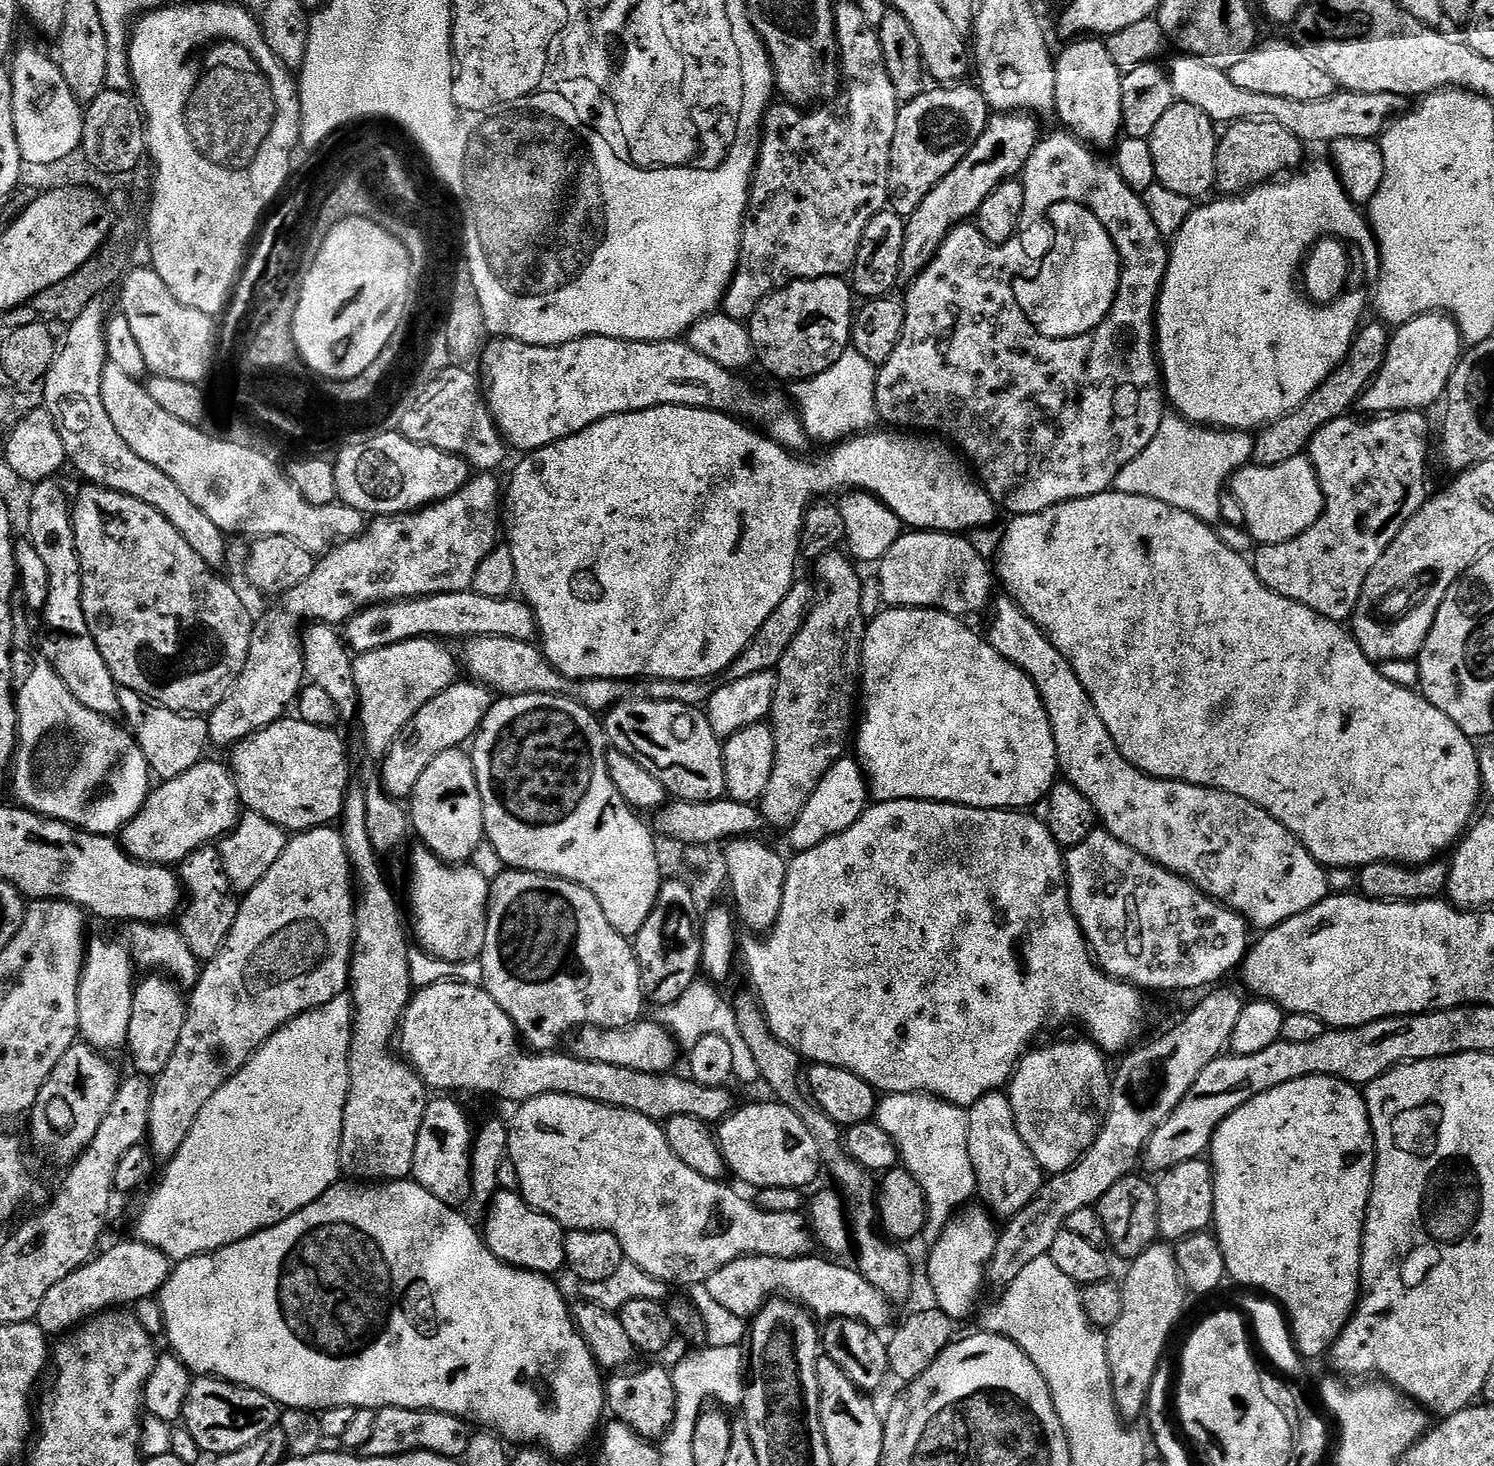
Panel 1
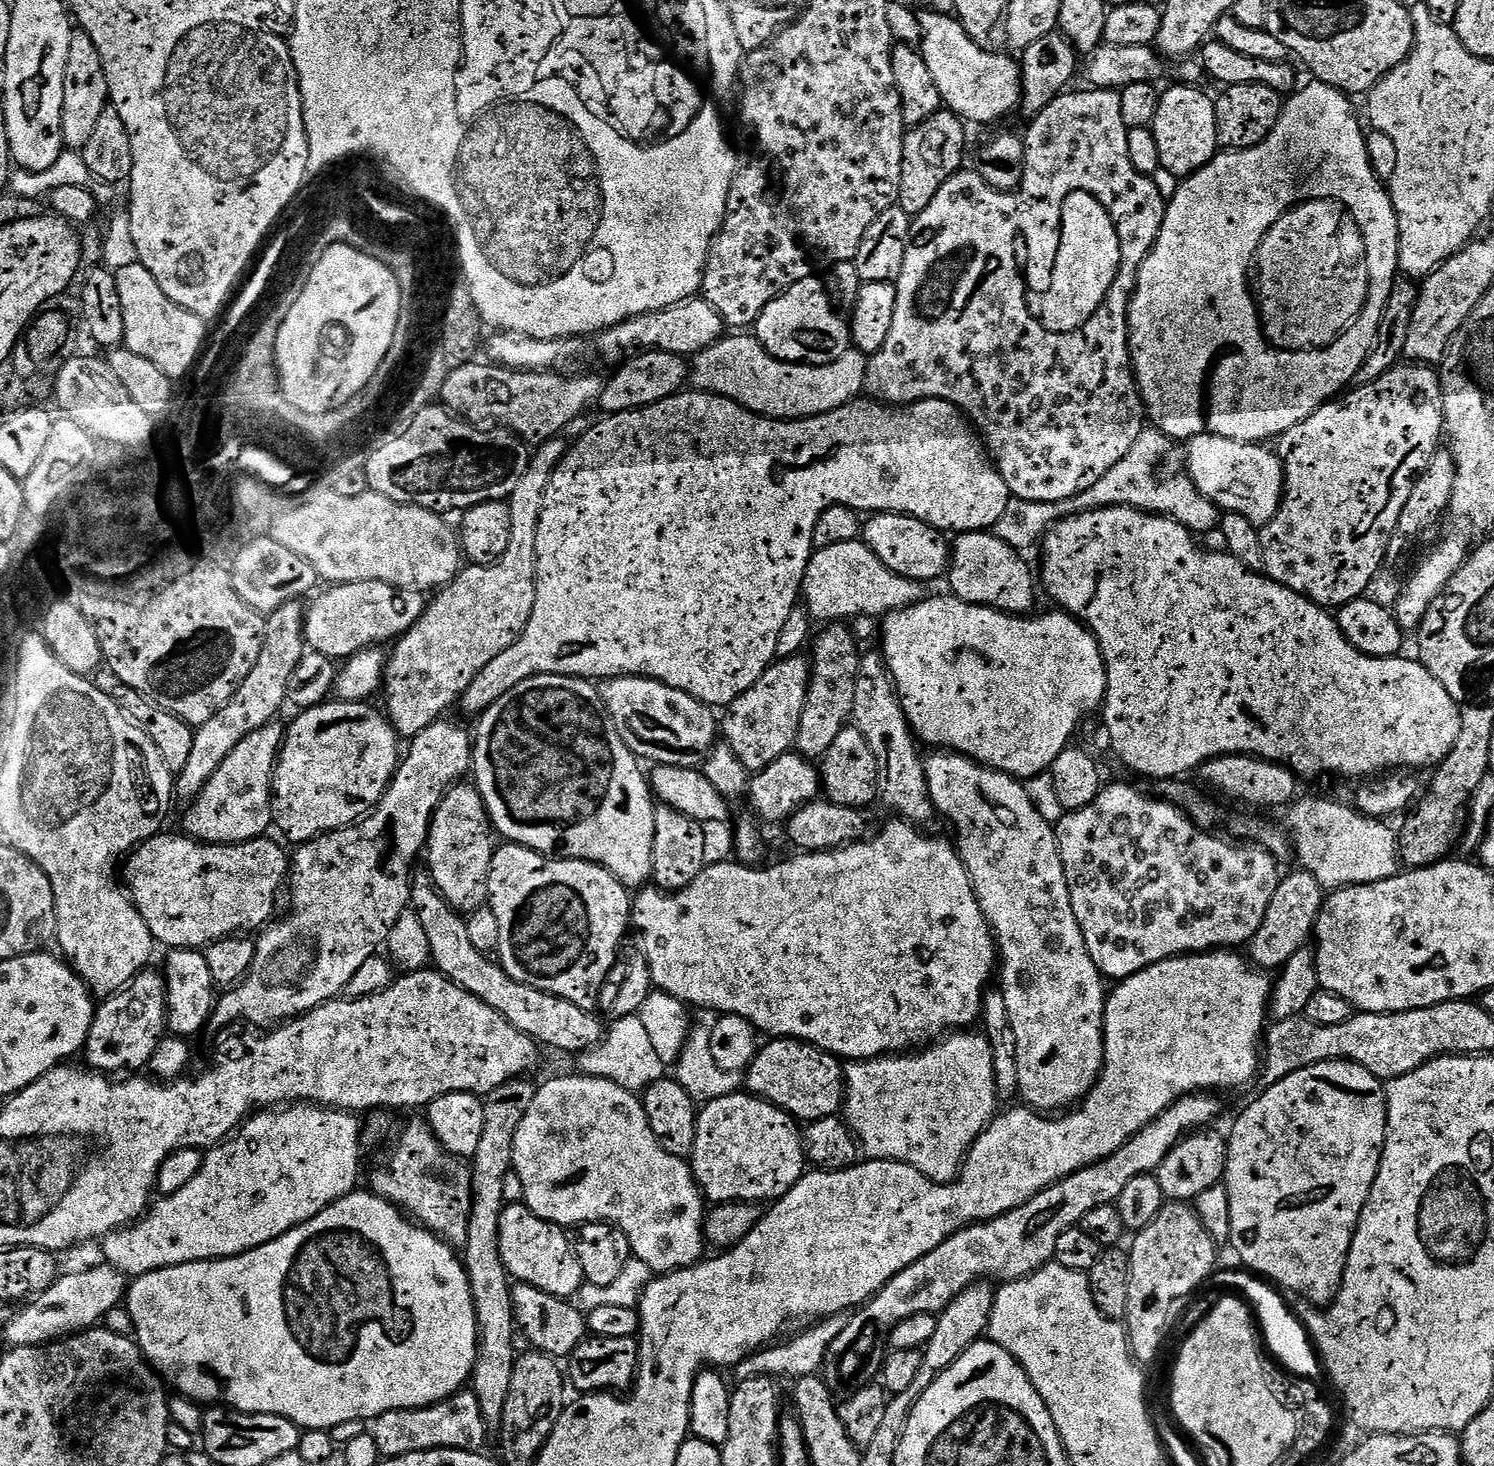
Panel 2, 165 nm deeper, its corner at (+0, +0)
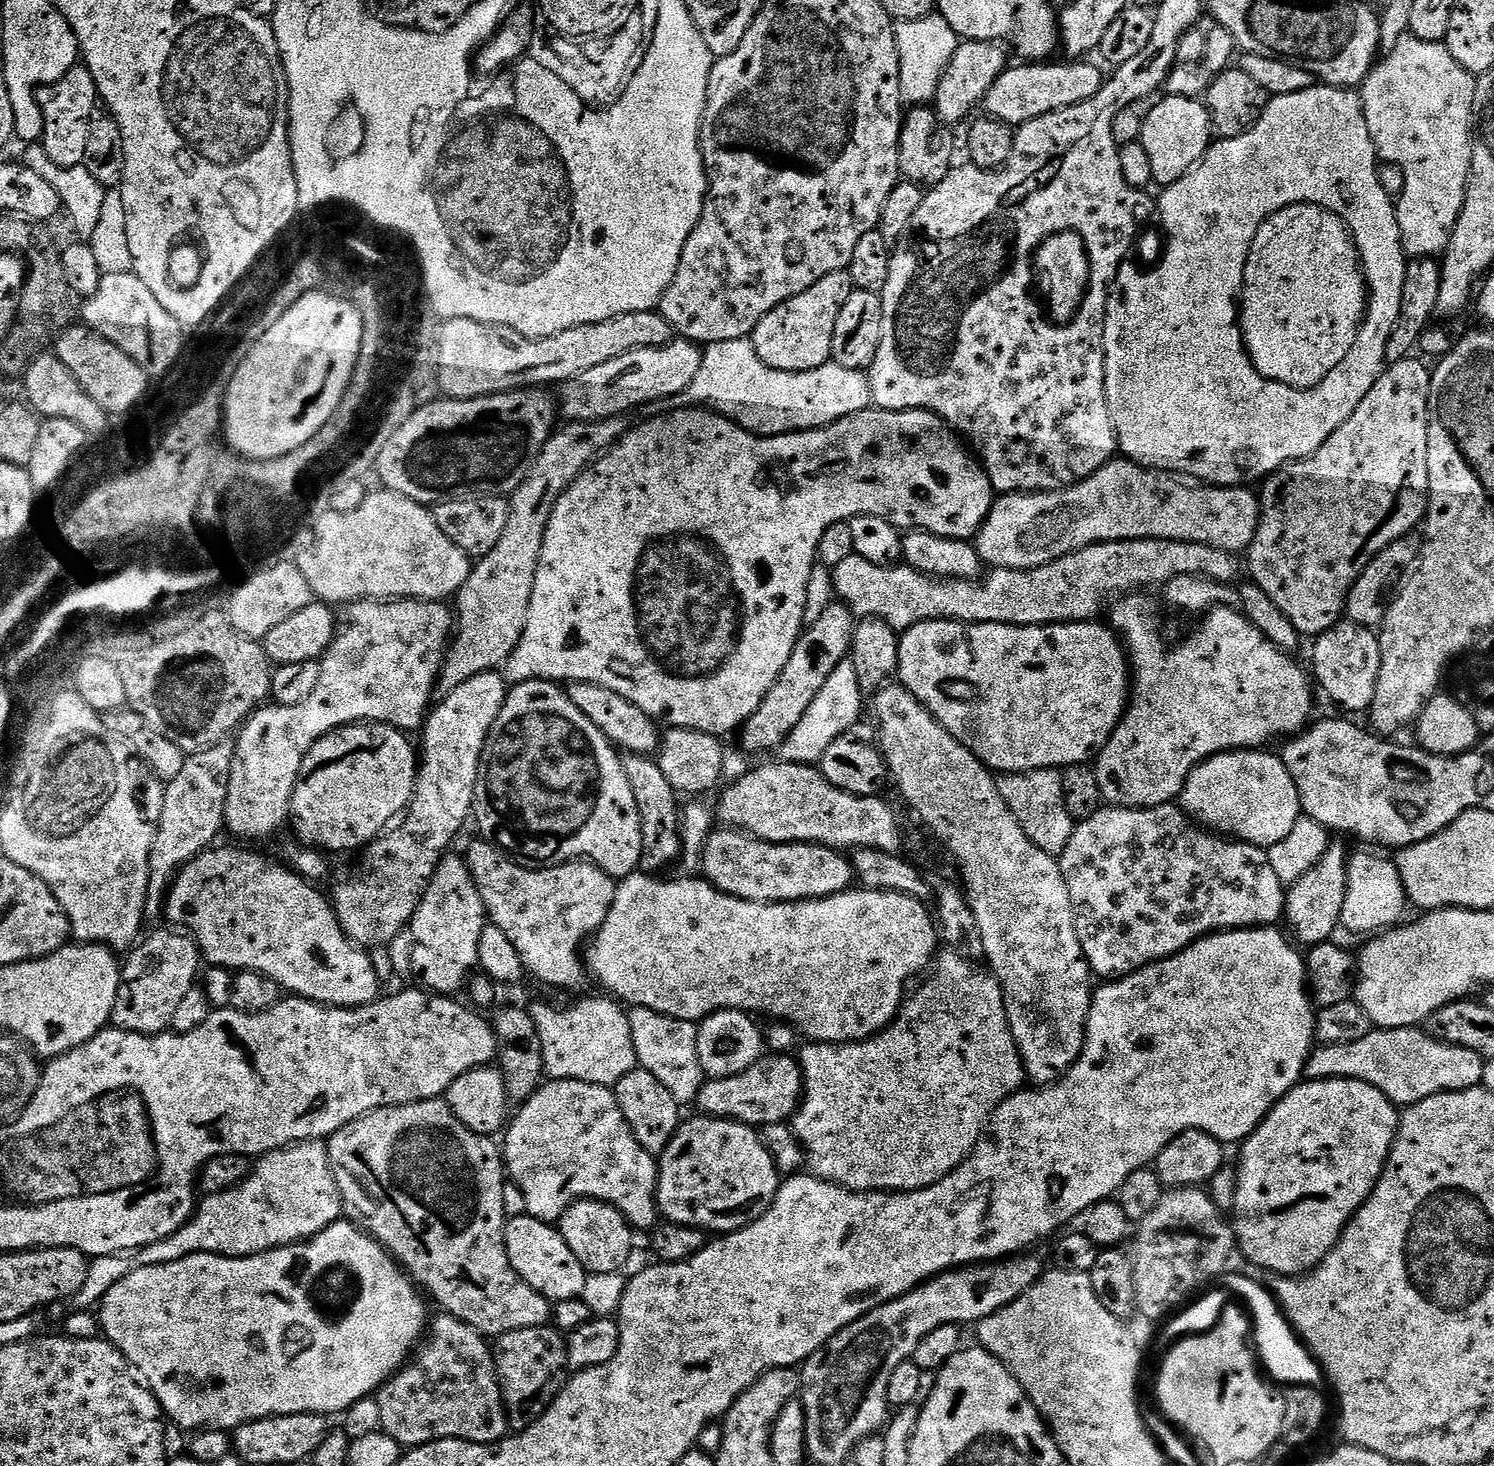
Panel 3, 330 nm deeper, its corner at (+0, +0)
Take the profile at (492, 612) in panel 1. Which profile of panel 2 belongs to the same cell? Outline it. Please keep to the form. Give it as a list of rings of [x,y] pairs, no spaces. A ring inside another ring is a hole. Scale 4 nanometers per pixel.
[[[360,582],[360,583],[348,583],[341,585],[333,585],[326,589],[328,591],[322,593],[312,604],[309,603],[307,610],[305,611],[304,618],[304,628],[303,637],[305,639],[305,645],[313,652],[322,653],[323,656],[331,660],[347,660],[351,656],[355,656],[360,651],[365,651],[371,649],[375,646],[384,646],[384,644],[389,640],[389,642],[395,642],[404,636],[411,628],[416,625],[418,618],[422,618],[424,609],[426,607],[426,599],[424,600],[425,593],[423,591],[417,590],[415,588],[396,588],[392,584],[386,584],[382,582]]]

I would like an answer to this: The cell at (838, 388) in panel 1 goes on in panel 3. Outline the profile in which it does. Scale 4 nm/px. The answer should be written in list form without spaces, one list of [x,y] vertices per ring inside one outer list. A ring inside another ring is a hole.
[[[751,339],[727,340],[726,342],[714,342],[707,345],[703,349],[704,357],[702,358],[702,366],[698,366],[698,374],[694,378],[694,382],[690,382],[690,386],[686,386],[686,390],[682,390],[682,394],[678,394],[675,398],[666,398],[659,400],[653,404],[647,405],[646,412],[649,417],[665,416],[667,412],[674,412],[682,408],[703,408],[713,412],[720,413],[728,420],[741,424],[748,432],[754,432],[757,436],[784,436],[787,432],[805,432],[811,428],[825,428],[828,424],[838,422],[842,418],[846,418],[850,414],[858,414],[864,412],[867,408],[873,407],[872,391],[870,390],[870,382],[864,372],[858,370],[846,370],[846,366],[838,366],[834,362],[829,362],[818,366],[809,372],[783,372],[782,370],[774,370],[770,366],[766,366],[766,362],[762,362],[762,358],[758,358],[758,354],[754,350]]]

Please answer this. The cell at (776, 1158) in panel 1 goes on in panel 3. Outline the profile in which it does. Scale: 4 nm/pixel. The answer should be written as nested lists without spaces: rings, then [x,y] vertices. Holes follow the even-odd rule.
[[[696,1114],[693,1120],[685,1119],[681,1123],[670,1146],[659,1153],[656,1207],[659,1215],[669,1224],[703,1229],[708,1234],[740,1232],[772,1208],[781,1183],[782,1174],[776,1169],[763,1135],[753,1125]]]

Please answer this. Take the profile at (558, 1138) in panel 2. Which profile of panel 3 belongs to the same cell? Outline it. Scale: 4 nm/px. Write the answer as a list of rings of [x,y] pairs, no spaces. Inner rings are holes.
[[[549,1079],[541,1083],[528,1100],[523,1101],[521,1108],[524,1109],[517,1116],[515,1113],[507,1125],[508,1137],[502,1140],[502,1155],[511,1183],[513,1180],[524,1195],[527,1215],[556,1222],[577,1200],[602,1200],[617,1208],[633,1229],[652,1230],[657,1227],[658,1160],[640,1145],[611,1087],[584,1081]]]

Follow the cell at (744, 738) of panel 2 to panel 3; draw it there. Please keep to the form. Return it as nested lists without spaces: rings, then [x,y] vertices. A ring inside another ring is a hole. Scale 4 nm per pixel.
[[[839,600],[833,601],[822,617],[809,625],[809,628],[801,635],[799,642],[796,643],[789,662],[786,662],[786,670],[782,670],[770,694],[766,694],[762,706],[758,706],[758,710],[750,714],[744,727],[739,729],[738,737],[740,736],[741,744],[739,747],[745,753],[753,754],[752,752],[768,752],[771,748],[772,751],[779,749],[790,732],[794,730],[794,726],[802,722],[802,714],[806,714],[818,690],[826,686],[826,678],[834,674],[834,666],[838,666],[840,661],[847,659],[851,651],[855,625],[856,617]]]

